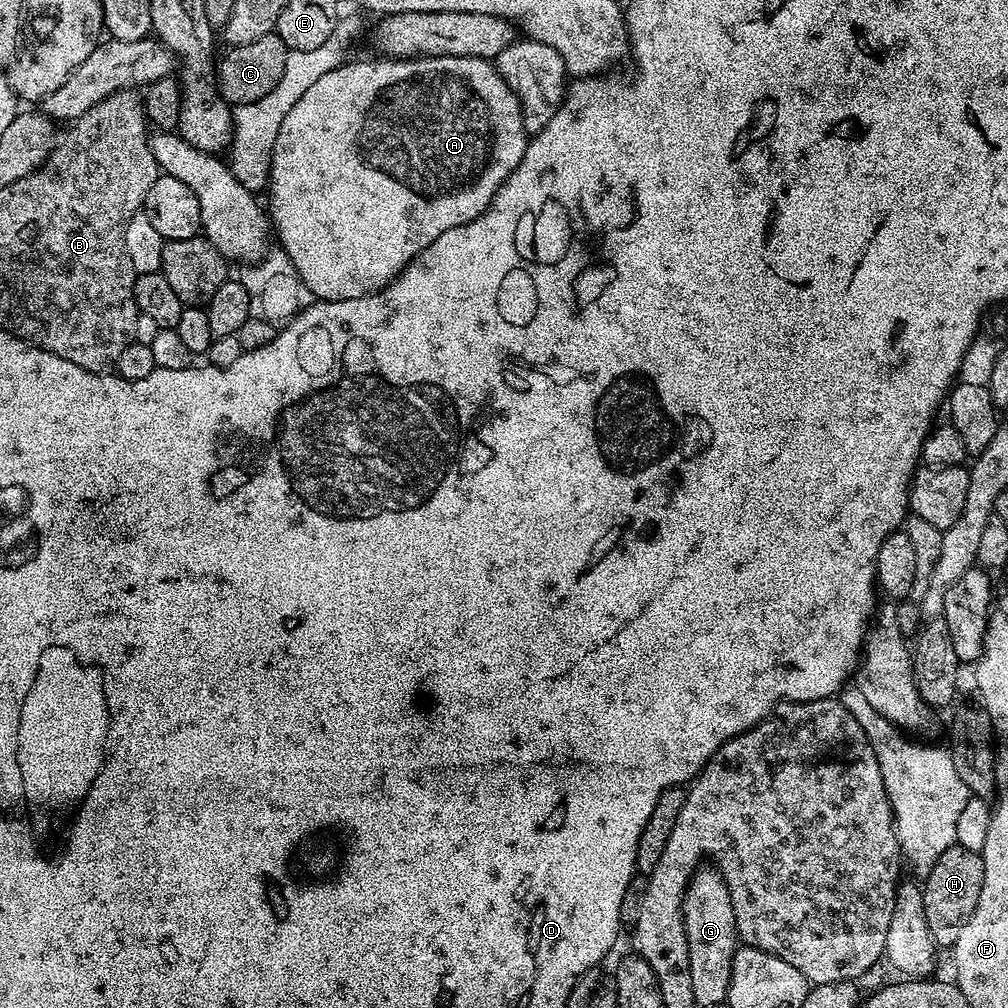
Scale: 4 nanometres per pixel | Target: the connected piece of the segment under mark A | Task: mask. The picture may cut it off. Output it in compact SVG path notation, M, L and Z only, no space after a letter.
M418 56L411 60L394 60L391 58L376 59L380 60L360 60L357 64L345 62L341 64L339 68L330 70L330 74L322 74L322 78L318 78L318 82L314 82L314 86L310 86L310 90L306 90L306 94L302 94L302 98L298 98L298 102L294 102L294 106L291 108L290 114L286 114L286 118L282 122L282 127L278 130L278 138L274 142L274 150L272 151L272 173L268 175L268 187L266 189L266 196L272 199L270 224L274 229L275 239L276 236L280 239L279 247L290 258L290 262L294 262L294 270L298 270L302 282L306 282L306 286L310 286L312 295L317 301L349 300L350 298L372 296L375 292L380 292L415 258L415 256L422 250L426 250L426 246L430 246L430 242L434 242L434 238L438 238L438 234L446 234L446 230L454 230L454 226L462 226L466 222L478 218L485 212L490 206L494 194L504 184L505 178L514 171L518 166L518 162L522 160L522 154L526 150L526 146L529 142L529 137L527 135L524 136L524 132L526 133L526 125L524 122L524 113L520 110L520 99L513 94L510 90L510 86L506 86L506 82L498 74L498 70L493 61L474 58L473 56Z

